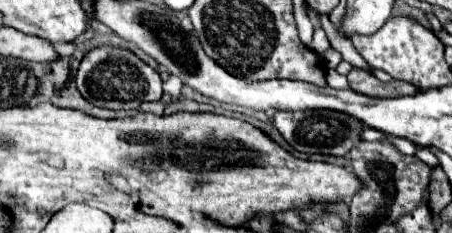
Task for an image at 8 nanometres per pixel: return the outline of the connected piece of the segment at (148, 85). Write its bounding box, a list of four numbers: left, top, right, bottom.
[77,46,163,110]

